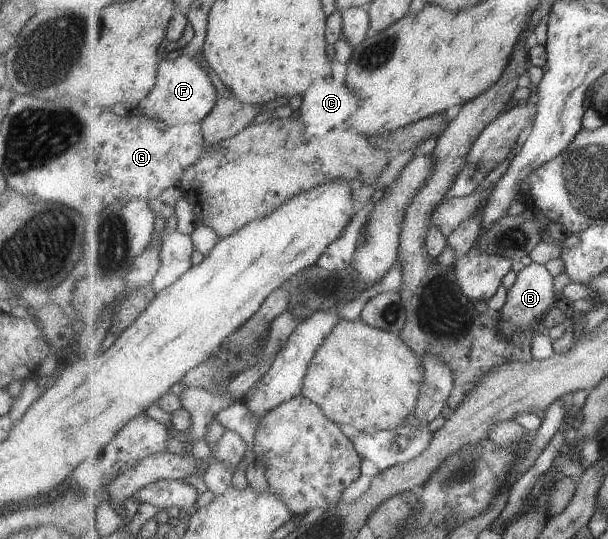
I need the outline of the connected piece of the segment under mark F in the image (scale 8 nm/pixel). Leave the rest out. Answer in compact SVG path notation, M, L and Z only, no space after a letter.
M181 52L162 57L156 83L137 108L146 117L168 122L170 125L201 123L212 113L218 99L217 87L214 87L213 79L210 79L210 74L204 66L204 62Z

